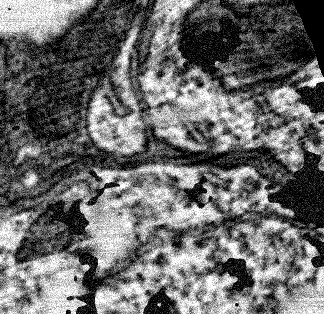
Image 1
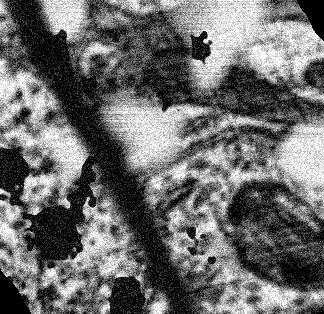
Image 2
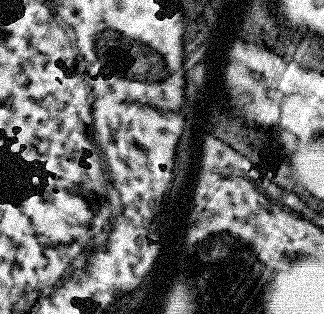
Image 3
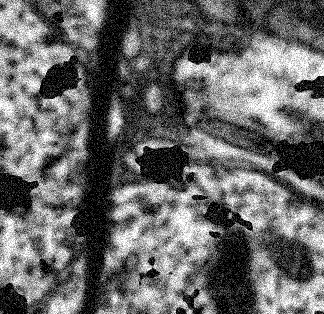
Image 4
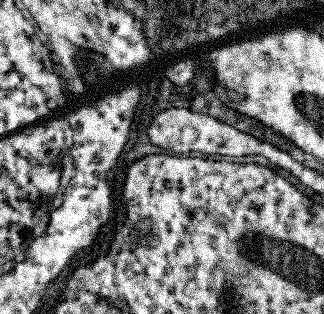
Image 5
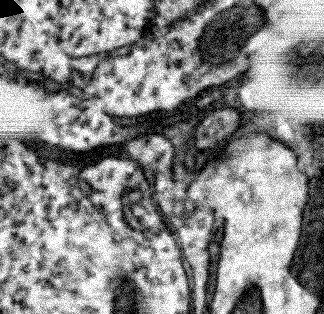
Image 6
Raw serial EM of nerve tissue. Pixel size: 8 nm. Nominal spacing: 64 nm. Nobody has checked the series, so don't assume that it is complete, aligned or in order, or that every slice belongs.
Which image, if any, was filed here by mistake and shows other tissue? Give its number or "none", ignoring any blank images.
none

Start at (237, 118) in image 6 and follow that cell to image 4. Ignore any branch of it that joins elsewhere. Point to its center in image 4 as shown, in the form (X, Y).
(152, 97)

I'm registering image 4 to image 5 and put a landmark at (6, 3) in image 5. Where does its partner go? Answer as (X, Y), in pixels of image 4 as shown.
(17, 11)

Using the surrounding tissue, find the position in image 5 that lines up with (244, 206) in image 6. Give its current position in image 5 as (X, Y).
(255, 65)

